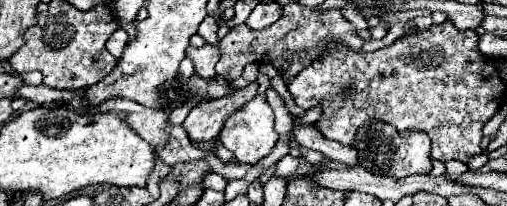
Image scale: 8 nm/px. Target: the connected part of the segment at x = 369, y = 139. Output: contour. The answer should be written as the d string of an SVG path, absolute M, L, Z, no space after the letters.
M371 122L357 132L355 150L359 152L359 162L365 170L373 174L391 176L395 180L411 176L411 174L429 174L431 172L431 158L429 158L429 138L425 132L403 132L399 134L393 126Z

